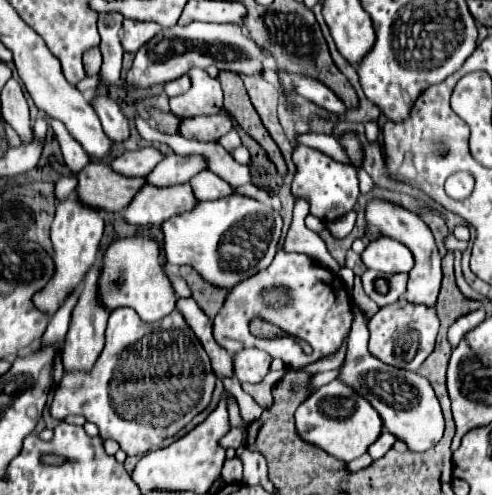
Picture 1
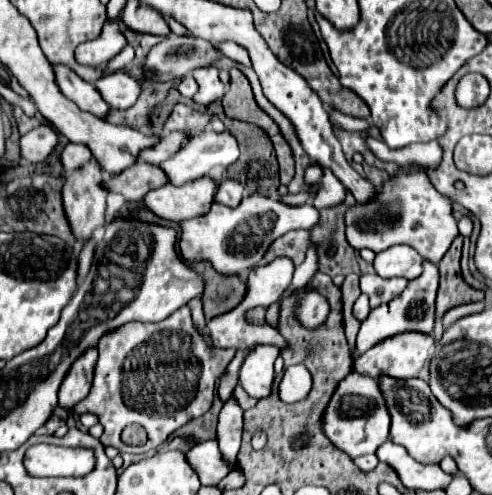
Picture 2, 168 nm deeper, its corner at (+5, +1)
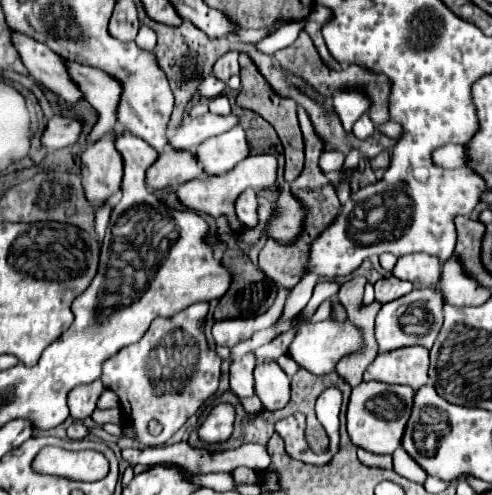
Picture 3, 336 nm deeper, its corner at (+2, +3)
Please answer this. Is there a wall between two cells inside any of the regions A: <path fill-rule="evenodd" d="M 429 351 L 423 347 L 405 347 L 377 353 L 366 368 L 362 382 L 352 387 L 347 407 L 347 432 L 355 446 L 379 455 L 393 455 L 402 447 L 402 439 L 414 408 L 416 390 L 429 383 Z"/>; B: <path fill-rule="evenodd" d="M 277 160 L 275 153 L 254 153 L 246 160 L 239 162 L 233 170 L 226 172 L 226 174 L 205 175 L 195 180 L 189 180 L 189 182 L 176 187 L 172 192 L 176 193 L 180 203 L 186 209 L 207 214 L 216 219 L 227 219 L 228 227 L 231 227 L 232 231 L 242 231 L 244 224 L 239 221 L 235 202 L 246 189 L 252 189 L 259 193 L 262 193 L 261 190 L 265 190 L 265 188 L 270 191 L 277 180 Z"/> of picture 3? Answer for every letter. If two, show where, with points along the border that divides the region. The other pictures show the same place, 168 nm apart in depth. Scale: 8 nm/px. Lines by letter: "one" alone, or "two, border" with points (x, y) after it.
A: two, border (362, 381), (375, 380), (391, 384), (406, 384), (415, 390)
B: one

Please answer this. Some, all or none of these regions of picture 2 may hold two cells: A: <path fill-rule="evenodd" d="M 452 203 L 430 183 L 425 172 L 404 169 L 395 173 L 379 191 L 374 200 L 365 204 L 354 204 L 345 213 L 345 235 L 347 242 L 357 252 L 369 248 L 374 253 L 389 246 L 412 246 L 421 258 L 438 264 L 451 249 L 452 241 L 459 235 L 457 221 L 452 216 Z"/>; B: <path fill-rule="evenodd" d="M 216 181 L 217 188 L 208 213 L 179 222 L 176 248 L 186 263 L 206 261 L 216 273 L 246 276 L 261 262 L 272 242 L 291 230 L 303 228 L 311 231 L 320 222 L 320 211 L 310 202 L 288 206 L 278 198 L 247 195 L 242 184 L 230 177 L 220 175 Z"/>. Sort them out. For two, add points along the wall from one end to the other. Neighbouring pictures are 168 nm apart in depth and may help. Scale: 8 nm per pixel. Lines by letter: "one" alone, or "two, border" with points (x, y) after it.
A: one
B: two, border (246, 194), (234, 206), (213, 201)

